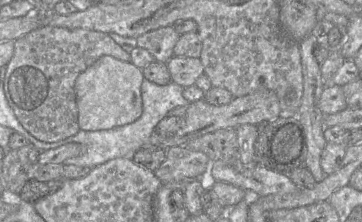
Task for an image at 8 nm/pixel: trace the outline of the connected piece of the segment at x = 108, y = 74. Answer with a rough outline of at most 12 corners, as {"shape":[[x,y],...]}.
{"shape":[[102,56],[75,81],[84,131],[142,115],[143,72]]}

